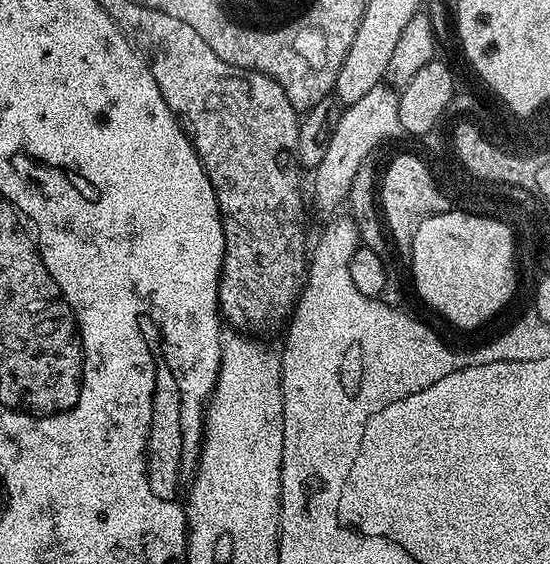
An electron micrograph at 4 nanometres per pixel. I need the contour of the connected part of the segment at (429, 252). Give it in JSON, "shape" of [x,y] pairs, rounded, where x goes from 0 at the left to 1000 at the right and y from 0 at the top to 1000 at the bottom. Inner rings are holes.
{"shape":[[[825,372],[776,383],[755,402],[744,459],[747,489],[755,495],[755,511],[762,516],[764,528],[835,582],[871,582],[891,560],[904,559],[913,546],[920,548],[929,539],[922,530],[922,516],[938,512],[940,507],[931,496],[922,498],[913,486],[864,489],[871,482],[871,468],[913,472],[920,461],[929,461],[929,418],[922,418],[922,404],[907,404],[905,394],[864,390],[860,379]]]}

